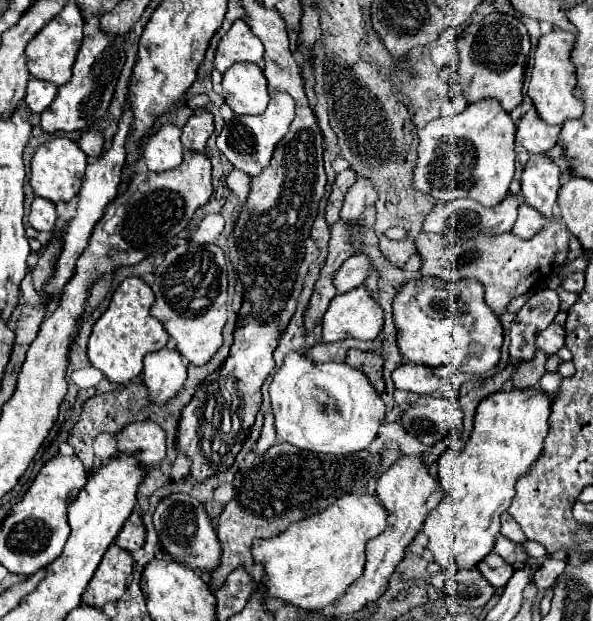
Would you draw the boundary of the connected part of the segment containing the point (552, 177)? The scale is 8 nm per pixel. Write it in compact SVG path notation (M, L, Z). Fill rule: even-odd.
M546 154L530 156L520 178L520 186L524 204L538 210L544 218L554 220L554 204L560 190L560 168Z

